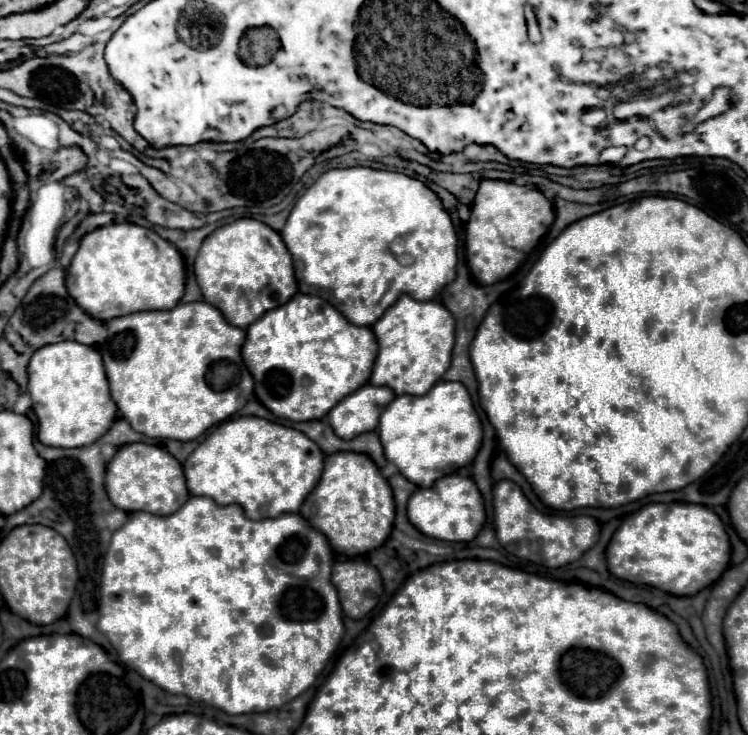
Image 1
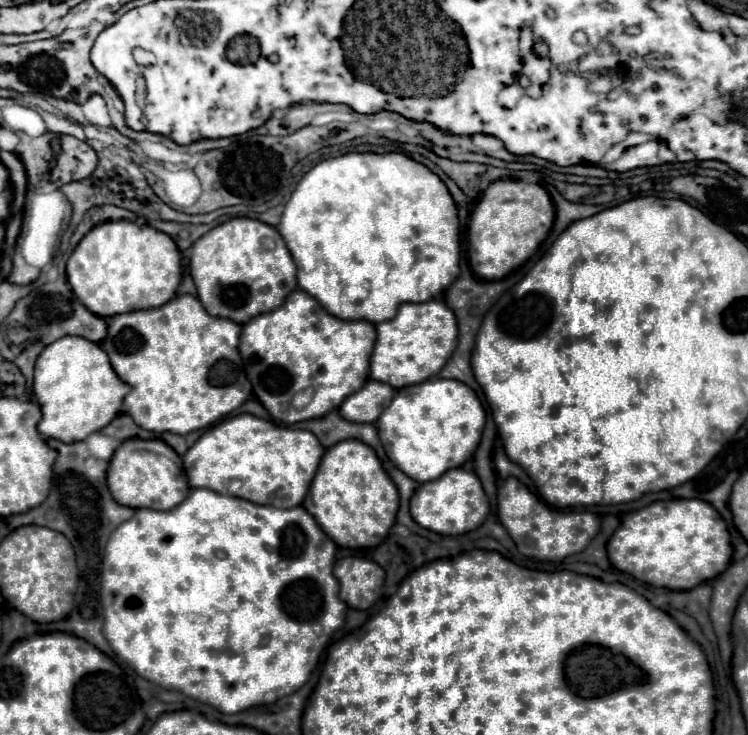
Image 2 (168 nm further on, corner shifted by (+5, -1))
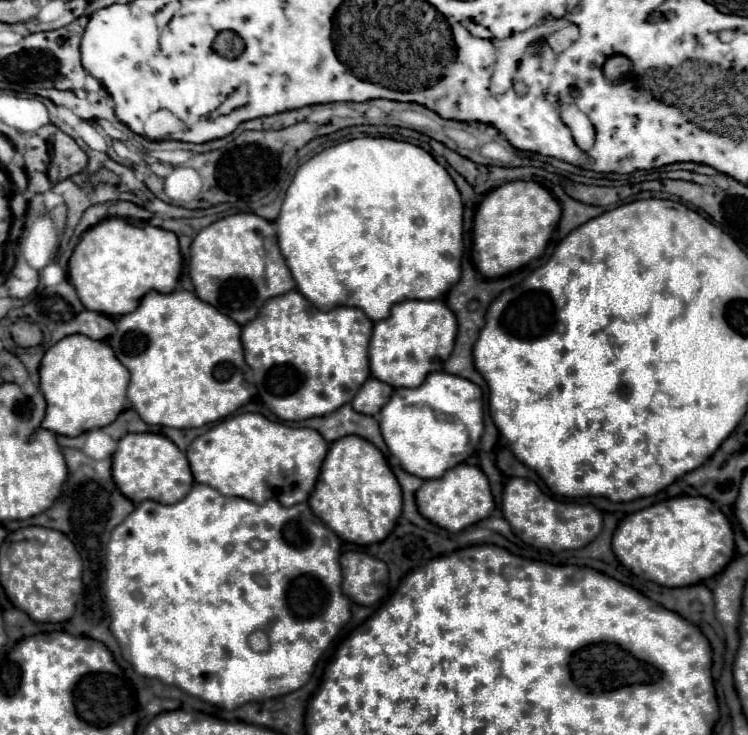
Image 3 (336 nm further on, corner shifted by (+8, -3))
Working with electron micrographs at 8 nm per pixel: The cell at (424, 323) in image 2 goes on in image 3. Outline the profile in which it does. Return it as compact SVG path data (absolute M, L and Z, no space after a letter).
M405 300L401 304L395 304L389 318L375 322L373 336L369 342L371 376L391 384L393 388L417 388L425 382L429 372L443 370L443 362L449 358L453 350L455 336L457 336L457 320L443 300Z

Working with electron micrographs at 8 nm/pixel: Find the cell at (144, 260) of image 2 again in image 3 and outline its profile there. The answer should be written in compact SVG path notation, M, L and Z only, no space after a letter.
M105 218L91 226L69 258L69 280L81 304L93 312L121 316L133 312L149 290L173 292L181 274L179 240L145 220Z

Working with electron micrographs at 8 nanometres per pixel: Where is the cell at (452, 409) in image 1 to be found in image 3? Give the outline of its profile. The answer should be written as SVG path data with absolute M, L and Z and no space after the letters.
M431 372L425 384L421 384L419 388L397 388L391 400L381 408L379 424L385 444L389 452L399 458L401 468L423 480L433 480L437 476L443 476L445 470L453 468L453 464L465 462L475 452L483 434L481 388L471 380L449 372Z

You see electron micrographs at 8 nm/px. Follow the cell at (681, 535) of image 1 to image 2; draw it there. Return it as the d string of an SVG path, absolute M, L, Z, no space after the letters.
M692 500L654 502L628 514L608 540L610 564L646 584L668 590L692 590L726 570L732 556L730 534L722 516L708 504Z

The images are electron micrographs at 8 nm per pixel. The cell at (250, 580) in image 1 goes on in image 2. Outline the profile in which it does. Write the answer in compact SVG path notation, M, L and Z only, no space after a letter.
M196 488L190 496L176 508L158 512L158 510L136 510L136 514L120 524L106 546L104 566L102 566L102 584L100 584L100 602L102 602L102 636L106 636L108 646L116 652L116 656L126 662L136 674L142 678L166 688L178 690L202 704L208 704L224 714L236 714L248 710L252 706L274 704L282 696L296 692L306 684L312 670L318 664L318 658L328 642L332 642L335 632L344 627L346 604L336 596L338 580L332 574L336 544L322 532L316 520L302 508L274 508L274 506L258 506L248 500L218 494L208 488Z

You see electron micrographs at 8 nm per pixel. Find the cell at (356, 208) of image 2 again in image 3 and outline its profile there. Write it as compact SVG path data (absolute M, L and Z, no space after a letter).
M361 136L353 138L347 142L341 142L337 146L325 148L323 152L315 154L309 158L305 164L299 166L295 172L287 192L285 200L281 206L281 214L275 220L277 226L277 238L279 238L279 248L281 254L287 260L287 266L297 282L297 290L317 304L321 310L329 310L337 304L345 306L357 306L361 308L373 322L383 320L389 316L389 310L393 304L401 300L437 300L439 296L445 296L449 288L459 280L461 276L461 256L463 256L463 202L461 194L449 176L449 172L423 148L411 144L411 142L401 142L393 138L373 138L373 136Z

